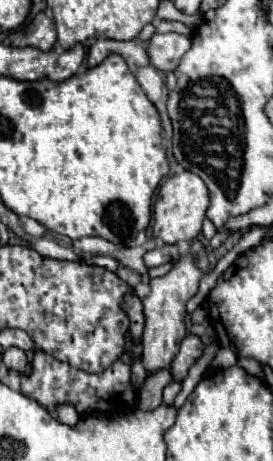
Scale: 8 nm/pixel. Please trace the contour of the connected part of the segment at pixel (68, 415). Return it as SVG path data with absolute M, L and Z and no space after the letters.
M58 406L56 418L58 418L62 424L68 424L68 426L76 426L78 420L80 420L78 412L74 410L74 406Z

